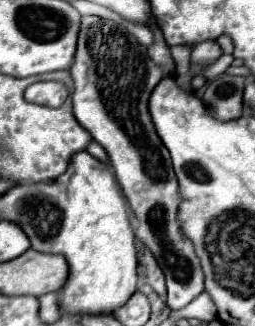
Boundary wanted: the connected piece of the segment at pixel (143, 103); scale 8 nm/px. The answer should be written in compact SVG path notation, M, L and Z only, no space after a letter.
M83 17L81 31L79 31L79 43L75 53L75 65L71 67L71 77L75 81L75 93L73 93L73 113L75 119L91 131L93 139L103 145L107 151L113 173L129 199L129 205L133 213L139 219L137 237L151 249L157 263L161 265L165 279L167 279L167 305L175 309L183 309L187 303L191 303L201 291L203 291L203 271L199 265L197 255L193 253L193 245L189 239L183 237L181 227L177 223L177 205L179 205L179 193L177 193L177 179L171 165L171 155L163 141L159 139L155 125L151 121L149 113L149 97L151 91L157 87L157 83L163 79L161 67L157 67L149 55L147 47L137 43L137 39L123 27L109 19L101 17Z

